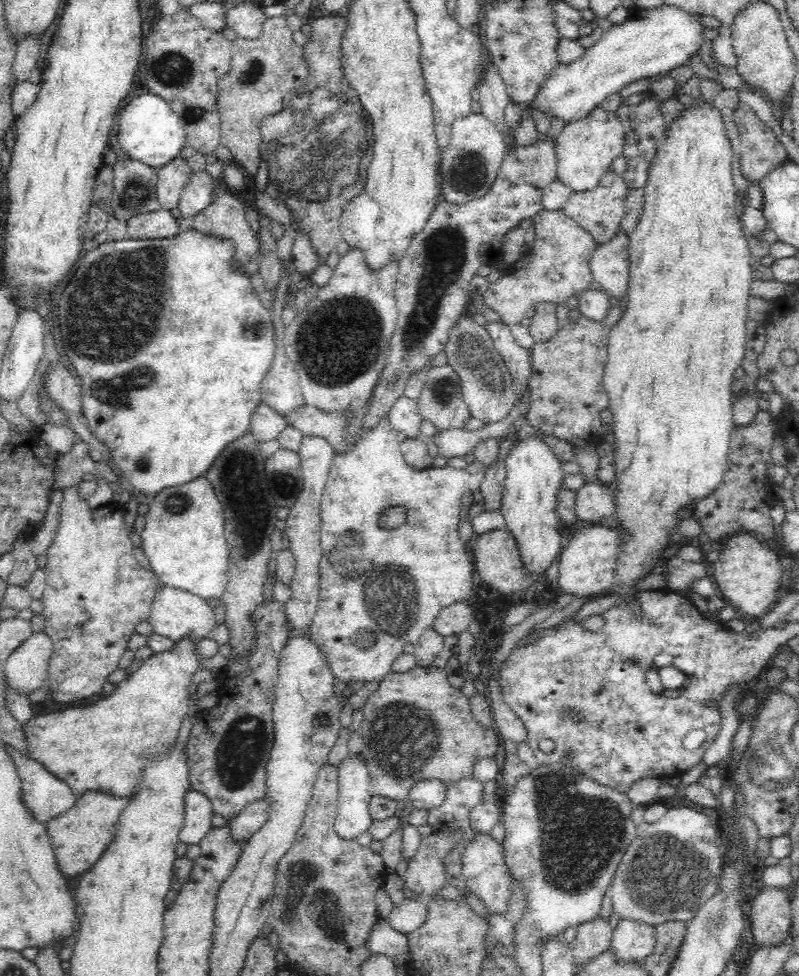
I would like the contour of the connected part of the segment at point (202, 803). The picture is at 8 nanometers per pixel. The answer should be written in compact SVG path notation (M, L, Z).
M186 790L184 794L184 824L180 830L179 842L199 845L212 827L212 808L208 797L197 790Z

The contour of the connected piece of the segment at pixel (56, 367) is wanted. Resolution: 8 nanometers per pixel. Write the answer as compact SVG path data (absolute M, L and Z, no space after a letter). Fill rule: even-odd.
M67 363L52 364L48 373L48 393L50 397L67 412L77 416L82 413L82 388L76 384L75 376L72 376L67 368Z

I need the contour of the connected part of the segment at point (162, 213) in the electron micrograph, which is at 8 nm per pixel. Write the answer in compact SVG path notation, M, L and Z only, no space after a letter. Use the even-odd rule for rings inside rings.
M168 209L152 212L136 212L126 220L128 238L168 238L176 236L180 230L176 219Z

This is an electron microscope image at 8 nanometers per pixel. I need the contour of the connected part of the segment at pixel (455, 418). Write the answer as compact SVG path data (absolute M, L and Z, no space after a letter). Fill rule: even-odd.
M450 364L430 368L427 382L417 402L423 421L432 422L438 431L463 428L470 418L468 406L464 403L460 377Z

